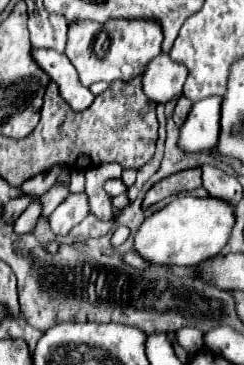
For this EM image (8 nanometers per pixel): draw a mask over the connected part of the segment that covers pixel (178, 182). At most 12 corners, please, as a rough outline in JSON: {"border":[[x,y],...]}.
{"border":[[201,168],[177,172],[157,182],[143,208],[201,186]]}

